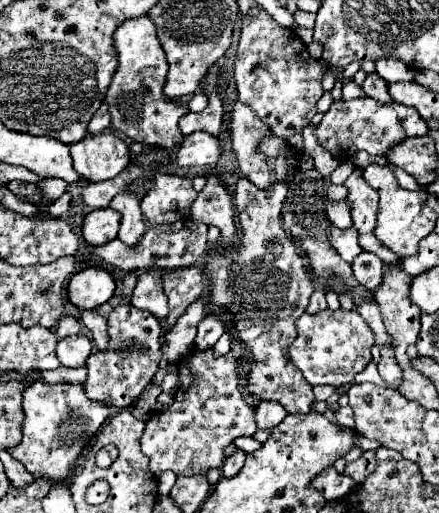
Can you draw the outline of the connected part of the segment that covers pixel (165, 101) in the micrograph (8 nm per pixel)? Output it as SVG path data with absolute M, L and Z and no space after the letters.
M147 16L123 22L115 32L115 50L119 54L119 66L105 96L111 114L111 128L149 146L177 148L183 142L179 118L189 114L189 110L187 104L181 102L179 106L177 100L163 94L169 66L155 24Z

